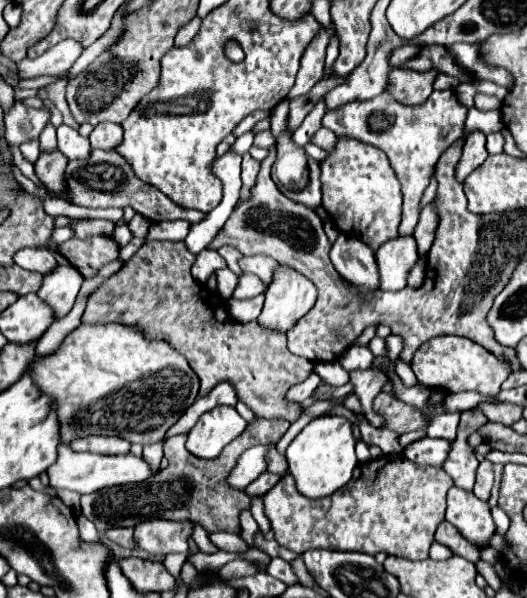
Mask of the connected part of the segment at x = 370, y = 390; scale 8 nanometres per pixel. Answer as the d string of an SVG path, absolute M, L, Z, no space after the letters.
M352 370L350 372L350 384L356 386L356 396L360 398L360 404L362 404L362 410L366 414L366 418L378 428L382 424L382 418L374 414L372 410L372 400L374 396L382 390L386 382L386 376L380 372L380 370Z

